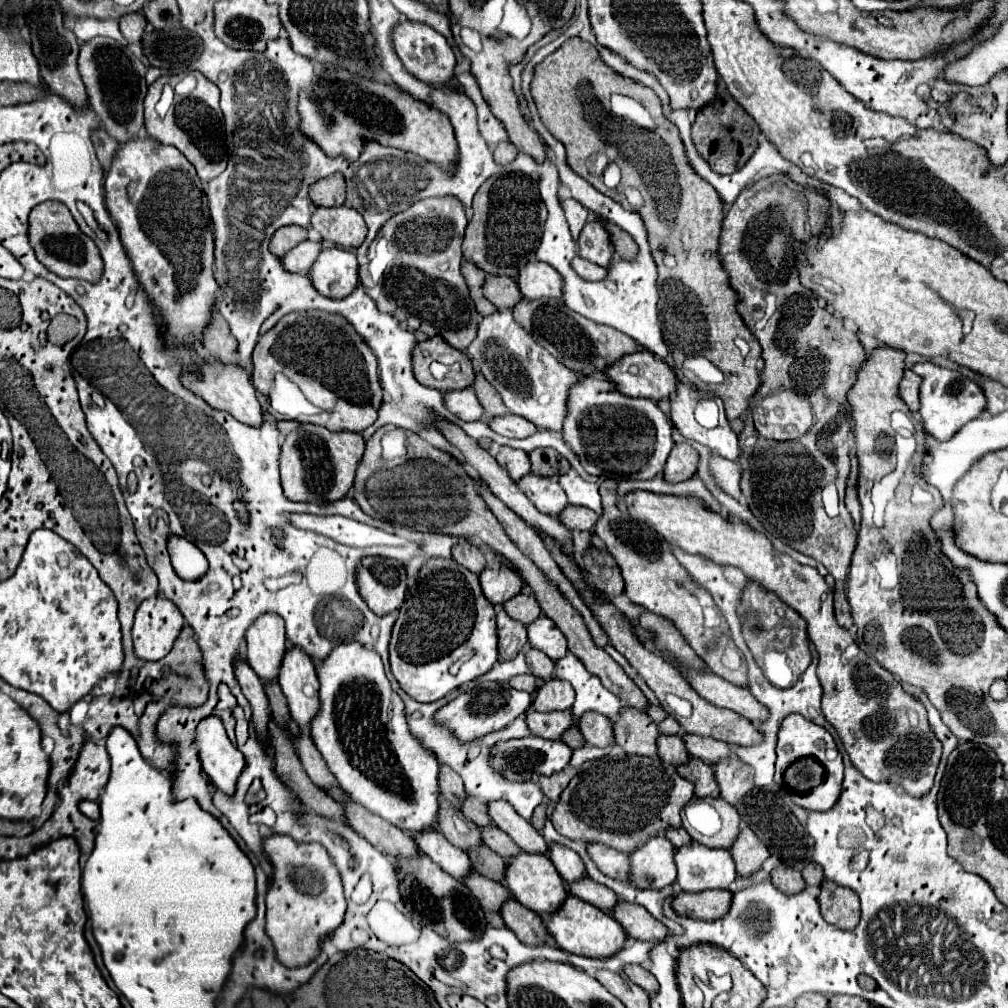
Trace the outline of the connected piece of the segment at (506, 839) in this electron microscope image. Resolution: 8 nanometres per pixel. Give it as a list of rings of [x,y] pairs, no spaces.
[[[482,826],[480,832],[482,832],[482,842],[490,850],[500,854],[502,858],[512,858],[512,856],[516,856],[520,852],[520,848],[516,844],[512,844],[510,836],[500,832],[496,826]]]

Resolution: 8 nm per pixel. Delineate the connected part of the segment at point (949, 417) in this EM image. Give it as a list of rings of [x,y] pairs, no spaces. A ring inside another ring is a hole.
[[[932,362],[924,364],[914,364],[912,372],[920,374],[922,384],[920,384],[920,422],[924,426],[924,432],[934,436],[936,440],[950,440],[962,424],[974,420],[980,416],[986,408],[986,398],[984,392],[976,382],[970,378],[962,376],[958,370],[948,370],[942,366],[936,366]]]

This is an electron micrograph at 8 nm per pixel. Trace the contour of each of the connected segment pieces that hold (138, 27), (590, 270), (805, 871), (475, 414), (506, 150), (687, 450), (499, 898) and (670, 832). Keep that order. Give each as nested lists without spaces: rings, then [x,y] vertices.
[[[132,12],[120,18],[120,32],[130,44],[140,42],[144,28],[146,28],[146,18],[140,12]]]
[[[576,256],[576,258],[572,260],[572,268],[574,268],[574,272],[576,272],[580,278],[584,278],[584,280],[604,280],[604,276],[606,276],[606,268],[596,266],[596,264],[580,258],[580,256]]]
[[[808,862],[808,864],[804,864],[804,868],[802,868],[802,876],[804,876],[804,880],[806,880],[808,886],[820,886],[822,880],[824,880],[824,872],[822,872],[820,864],[816,864],[816,862]]]
[[[454,390],[454,392],[444,392],[444,406],[456,414],[464,422],[480,420],[484,416],[484,408],[480,406],[476,394],[472,390]]]
[[[508,140],[500,142],[500,144],[494,148],[494,160],[496,160],[498,164],[502,164],[502,166],[510,164],[510,162],[516,158],[516,154],[518,154],[516,146],[514,146],[512,142],[508,142]]]
[[[676,444],[666,460],[664,468],[664,480],[670,484],[688,480],[696,474],[698,466],[698,452],[690,444]]]
[[[475,870],[470,872],[464,883],[470,888],[470,892],[480,900],[482,908],[490,910],[490,912],[500,912],[500,906],[510,896],[504,884],[488,880],[488,878],[484,878]]]
[[[666,828],[666,838],[668,838],[676,848],[692,842],[692,838],[688,836],[688,832],[686,832],[684,828]]]

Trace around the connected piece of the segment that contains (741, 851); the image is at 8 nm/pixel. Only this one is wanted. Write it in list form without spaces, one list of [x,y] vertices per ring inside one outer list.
[[[750,828],[740,830],[736,840],[732,842],[730,852],[734,856],[736,870],[740,876],[750,876],[768,858],[768,848],[764,846],[764,842],[760,842],[760,838]]]

